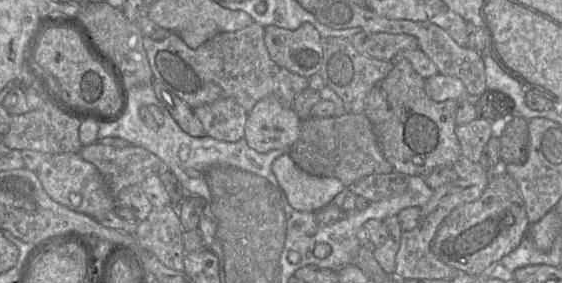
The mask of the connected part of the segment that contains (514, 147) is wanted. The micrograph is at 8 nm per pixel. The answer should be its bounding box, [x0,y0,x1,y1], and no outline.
[499,116,530,165]

